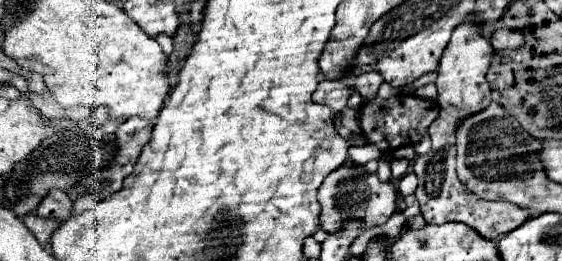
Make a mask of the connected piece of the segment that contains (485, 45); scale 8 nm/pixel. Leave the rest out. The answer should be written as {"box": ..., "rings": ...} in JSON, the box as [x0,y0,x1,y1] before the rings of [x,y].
{"box":[413,21,531,241],"rings":[[[469,21],[469,23],[459,25],[453,31],[451,43],[443,51],[441,63],[437,69],[439,77],[437,77],[435,85],[439,91],[439,95],[437,95],[439,117],[429,127],[433,145],[431,145],[429,153],[425,153],[413,161],[413,173],[419,177],[417,201],[421,205],[421,215],[425,217],[427,223],[441,225],[441,223],[449,223],[449,221],[459,221],[459,223],[465,223],[471,229],[475,229],[481,237],[497,241],[505,233],[523,225],[531,217],[531,213],[509,201],[495,203],[495,201],[485,201],[485,199],[477,197],[459,181],[459,177],[455,173],[455,157],[457,157],[455,129],[459,127],[459,121],[463,121],[463,117],[471,117],[471,115],[483,111],[493,101],[491,87],[485,79],[493,53],[495,51],[491,47],[491,43],[485,37],[481,37],[479,25],[473,25]]]}

